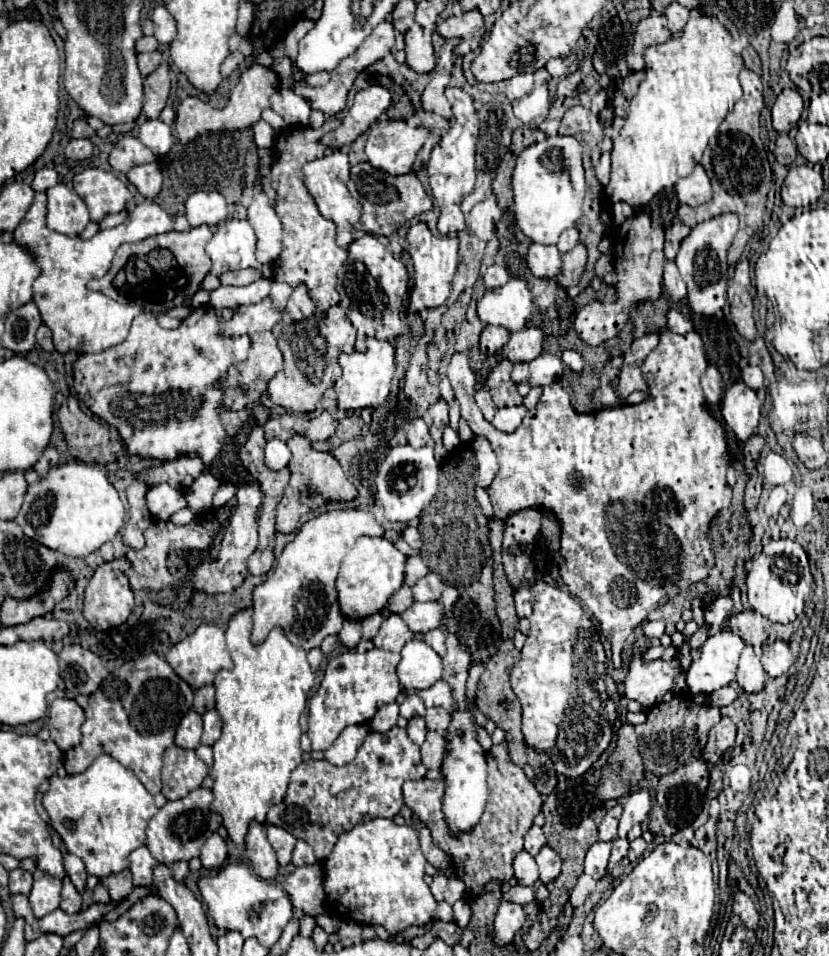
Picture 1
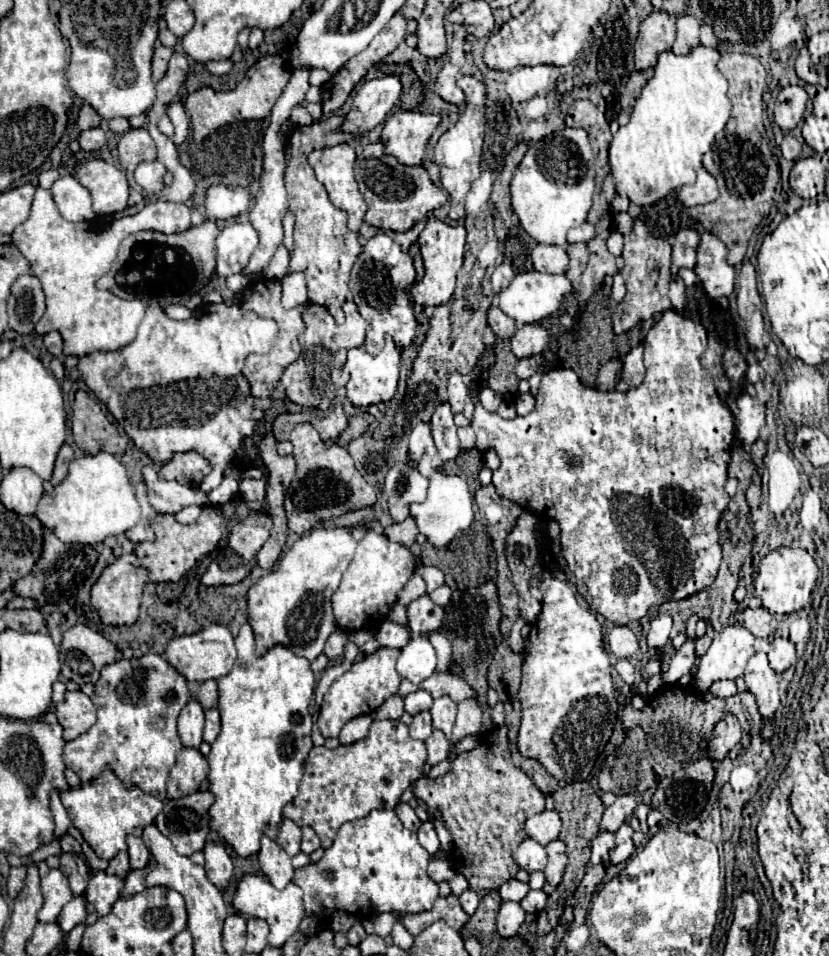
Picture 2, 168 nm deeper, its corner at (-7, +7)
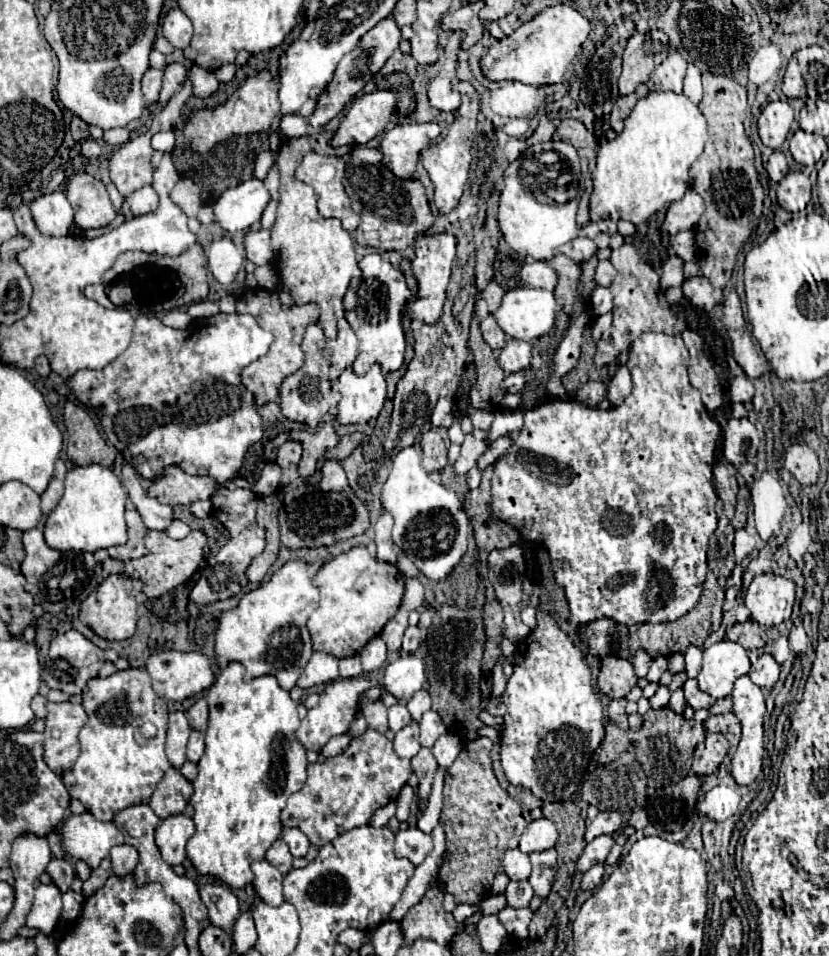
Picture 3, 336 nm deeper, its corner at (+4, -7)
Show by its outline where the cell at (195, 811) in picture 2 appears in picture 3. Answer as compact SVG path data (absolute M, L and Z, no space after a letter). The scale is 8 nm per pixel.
M175 814L175 816L161 820L161 824L155 832L155 840L157 840L159 852L167 864L175 866L187 858L185 844L193 834L195 834L195 824L191 818L187 818L183 814Z

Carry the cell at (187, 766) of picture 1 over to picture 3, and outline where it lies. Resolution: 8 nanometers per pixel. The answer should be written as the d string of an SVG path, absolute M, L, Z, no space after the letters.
M169 768L161 782L157 784L153 796L151 796L151 808L153 812L163 820L173 814L181 814L183 808L187 806L187 800L193 794L191 782L187 782L179 770Z

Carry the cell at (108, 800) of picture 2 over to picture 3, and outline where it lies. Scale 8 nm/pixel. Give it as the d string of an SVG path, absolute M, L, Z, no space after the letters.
M89 812L81 816L69 816L61 826L63 850L75 858L85 860L91 868L97 868L109 850L123 844L123 834L111 822L99 822Z

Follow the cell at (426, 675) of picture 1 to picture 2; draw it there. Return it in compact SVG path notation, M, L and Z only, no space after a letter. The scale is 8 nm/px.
M416 636L400 650L396 670L402 678L420 684L428 676L432 676L432 672L436 670L436 662L436 650L430 644L428 636Z

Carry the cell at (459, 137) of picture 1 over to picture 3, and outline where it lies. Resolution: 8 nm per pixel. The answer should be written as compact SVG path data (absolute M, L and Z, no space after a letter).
M457 82L453 86L459 94L461 94L461 106L459 110L455 112L455 122L453 126L449 128L447 136L433 144L427 152L423 152L423 166L425 170L429 172L429 178L431 182L435 184L435 204L439 208L441 214L447 214L451 212L461 194L463 194L463 186L467 182L467 174L469 174L469 162L471 162L471 144L475 139L475 126L477 126L477 114L479 114L479 104L481 104L481 98L479 94L475 92L475 88L469 84L469 82Z

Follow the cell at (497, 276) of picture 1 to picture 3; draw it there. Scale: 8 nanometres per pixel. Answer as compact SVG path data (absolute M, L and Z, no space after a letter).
M493 280L493 282L489 282L489 286L481 292L481 298L487 302L487 308L489 308L489 312L493 314L499 306L501 306L501 298L503 298L503 288Z

